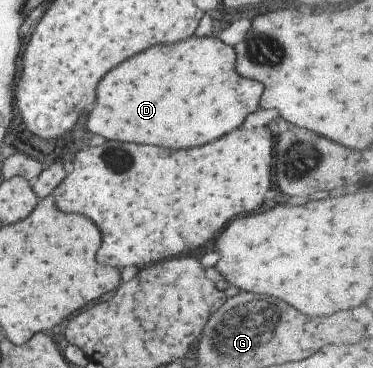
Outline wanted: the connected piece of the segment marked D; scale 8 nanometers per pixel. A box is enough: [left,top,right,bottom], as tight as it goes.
[86,33,263,149]

